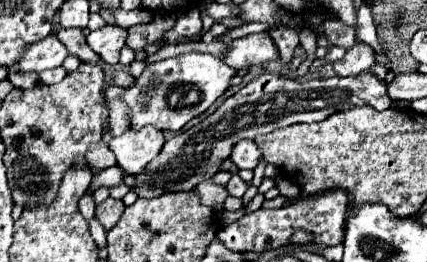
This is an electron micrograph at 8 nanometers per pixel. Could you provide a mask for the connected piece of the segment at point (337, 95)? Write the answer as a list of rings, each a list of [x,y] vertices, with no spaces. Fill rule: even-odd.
[[[265,72],[253,78],[237,94],[229,96],[209,118],[205,118],[205,122],[199,122],[197,126],[167,140],[159,152],[159,158],[155,158],[155,162],[151,162],[143,174],[135,176],[131,190],[139,198],[157,198],[167,192],[193,190],[199,182],[213,178],[221,170],[219,166],[231,156],[231,146],[235,146],[235,142],[243,138],[253,140],[257,134],[269,134],[275,128],[291,124],[321,122],[339,110],[361,104],[369,104],[379,112],[391,106],[385,82],[369,72],[349,78],[333,76],[307,82],[297,82],[295,78],[287,78],[283,74]]]

